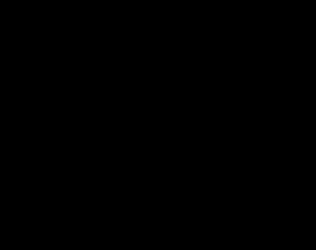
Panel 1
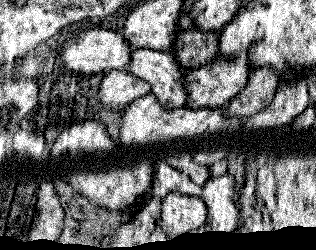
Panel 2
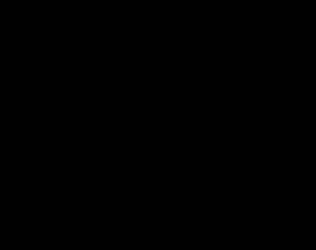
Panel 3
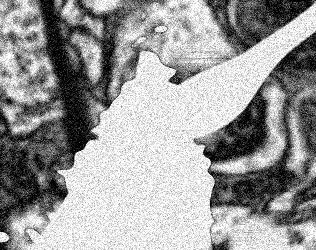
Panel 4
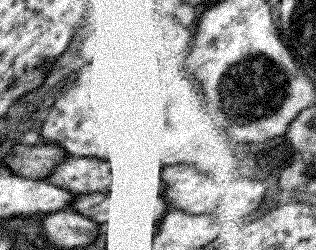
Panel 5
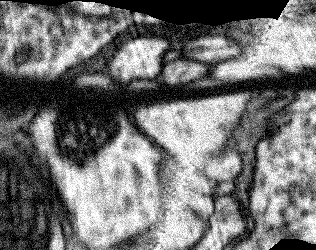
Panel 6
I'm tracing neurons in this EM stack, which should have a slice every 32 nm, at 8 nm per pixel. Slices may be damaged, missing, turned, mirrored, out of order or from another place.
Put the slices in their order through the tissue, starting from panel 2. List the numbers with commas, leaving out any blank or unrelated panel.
2, 6, 5, 4

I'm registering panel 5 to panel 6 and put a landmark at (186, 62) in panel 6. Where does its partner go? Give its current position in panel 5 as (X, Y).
(91, 217)

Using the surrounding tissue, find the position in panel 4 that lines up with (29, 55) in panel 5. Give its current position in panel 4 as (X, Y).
(49, 81)

